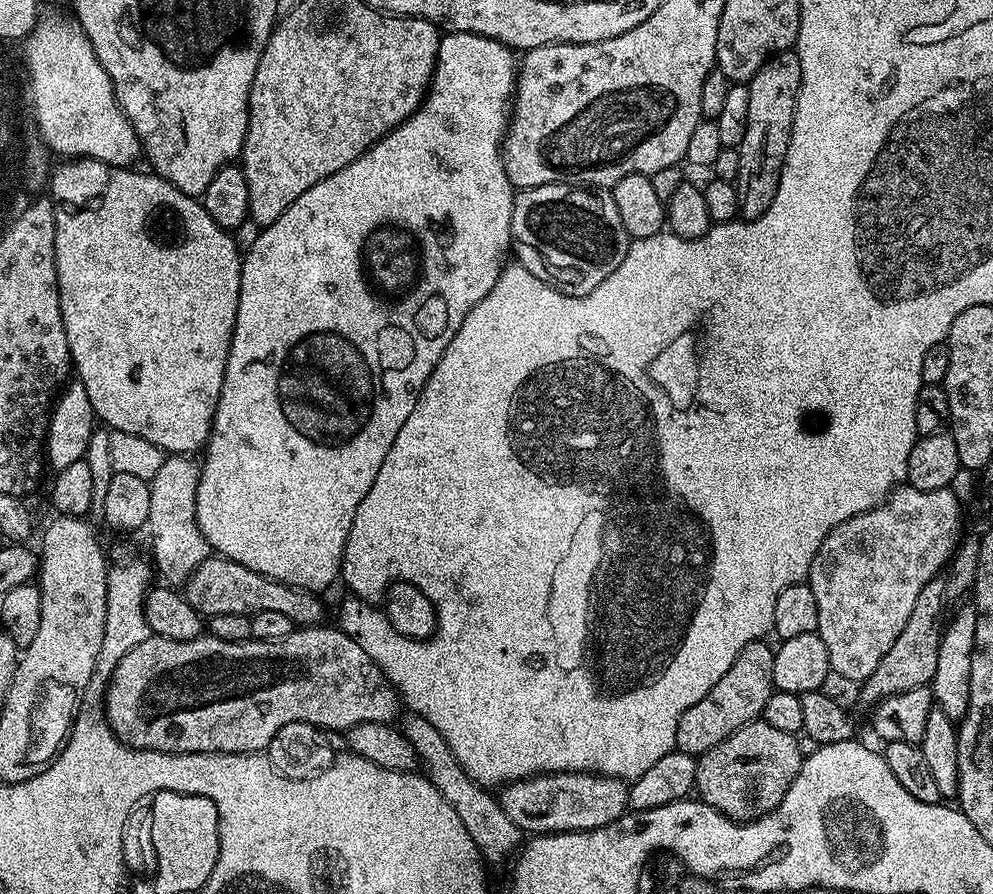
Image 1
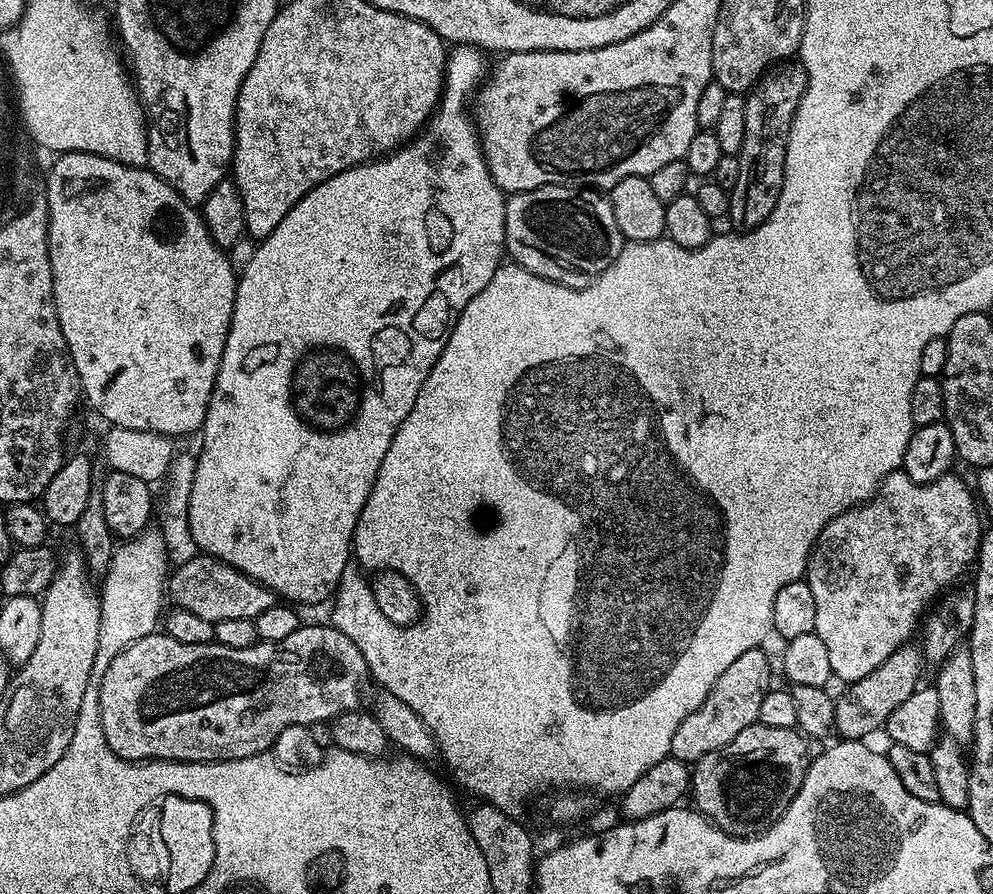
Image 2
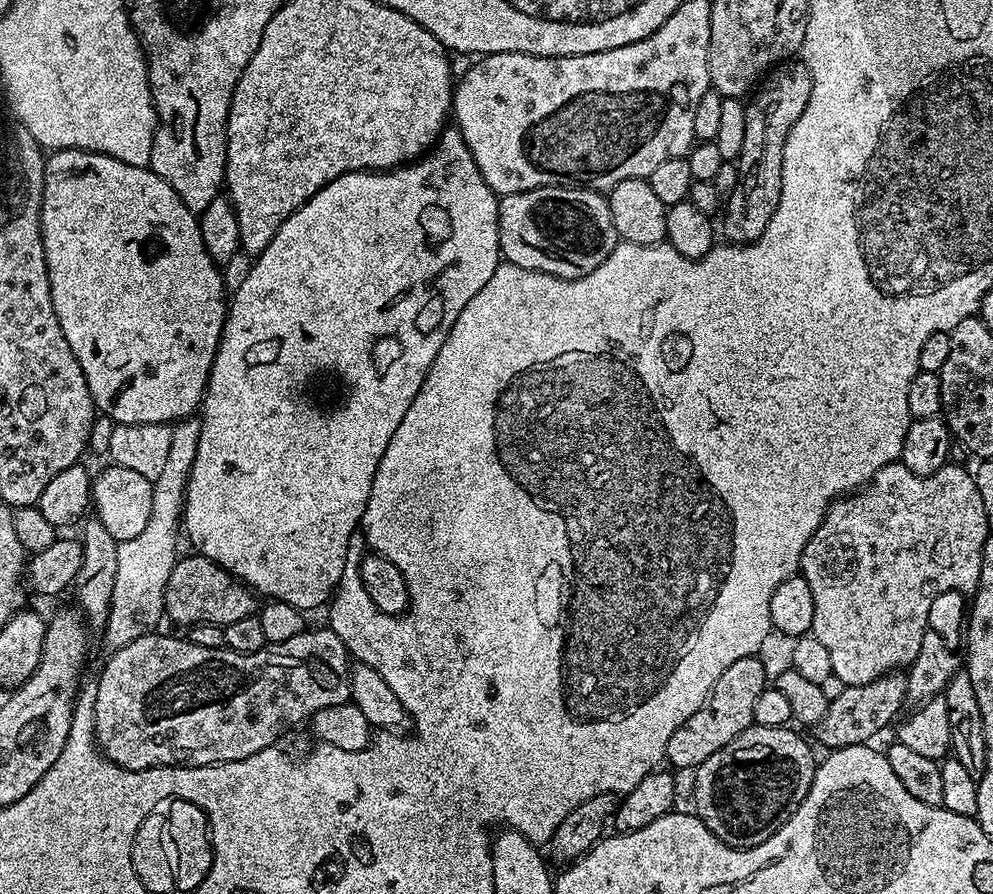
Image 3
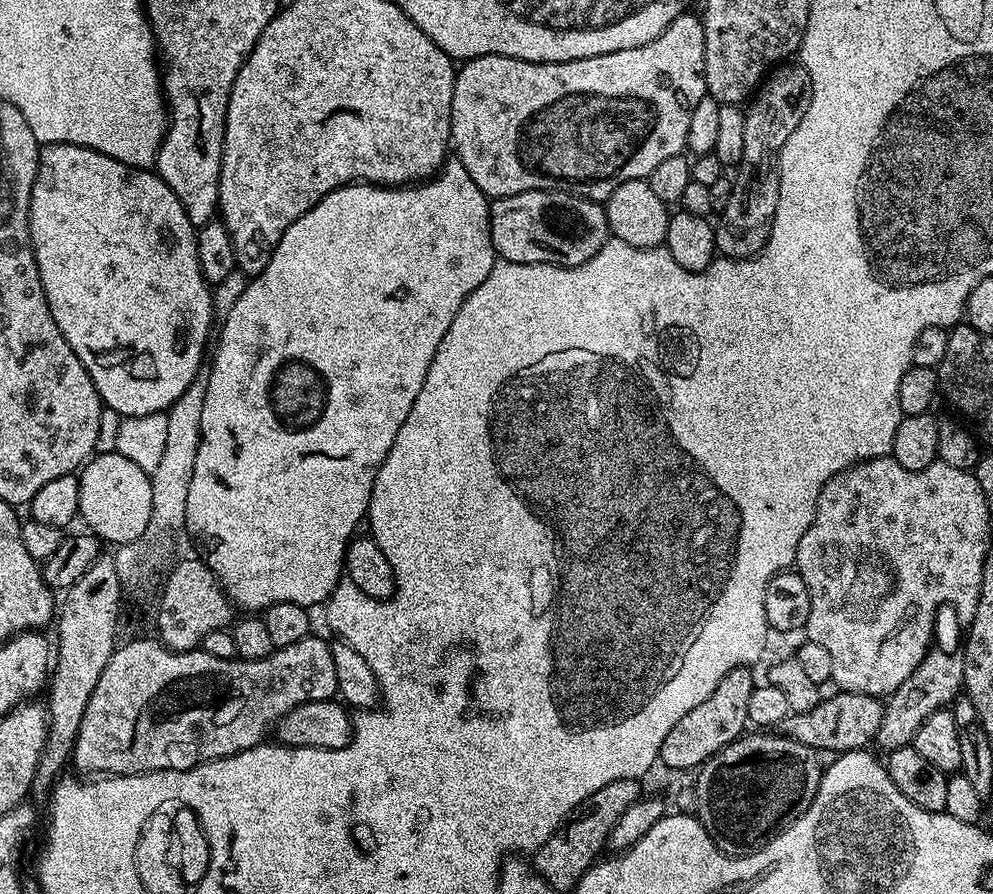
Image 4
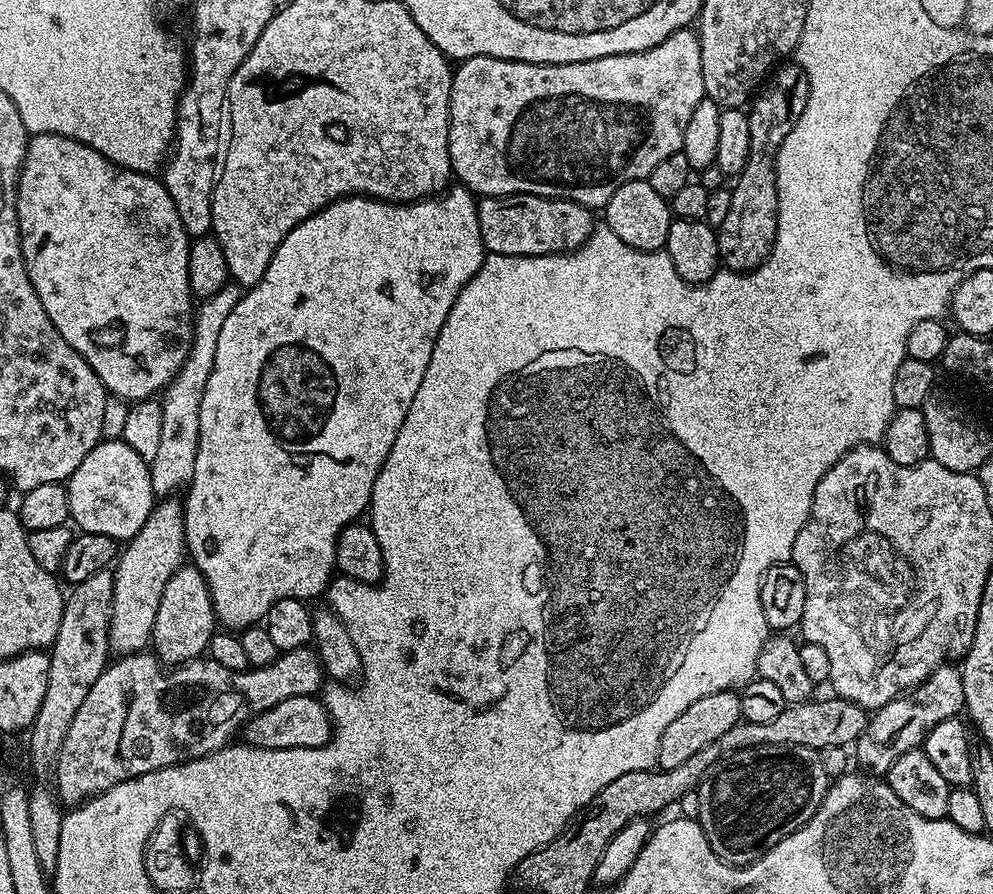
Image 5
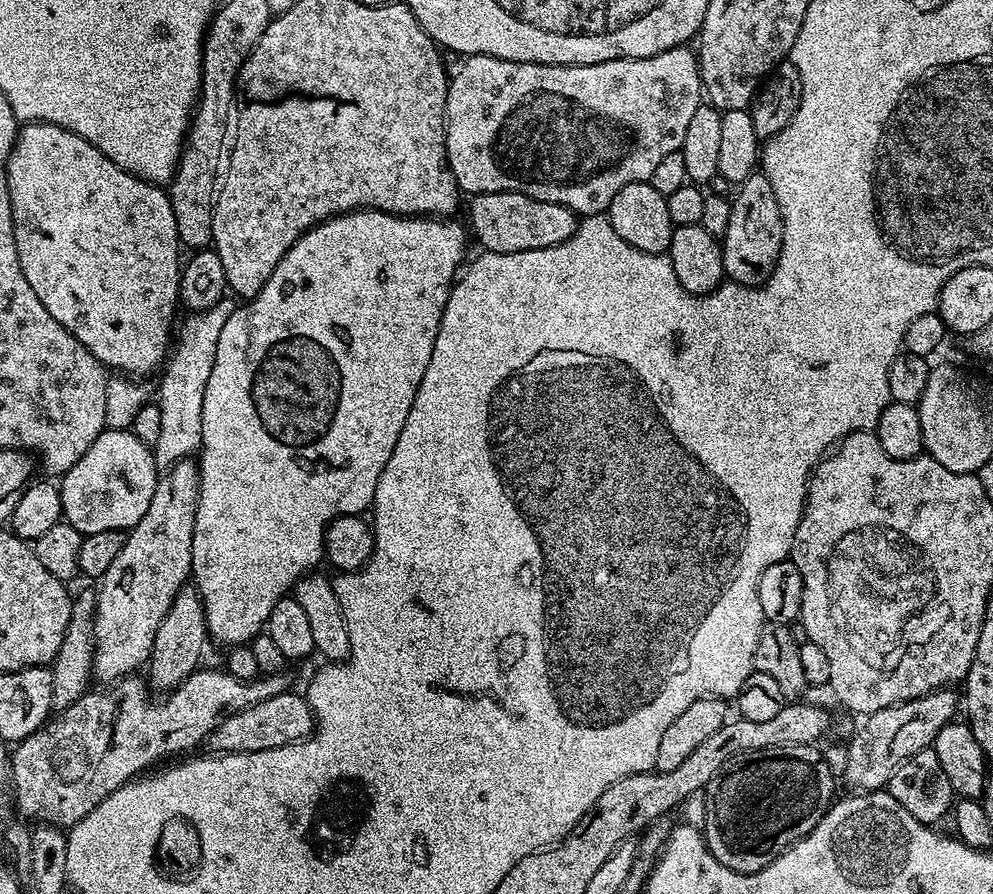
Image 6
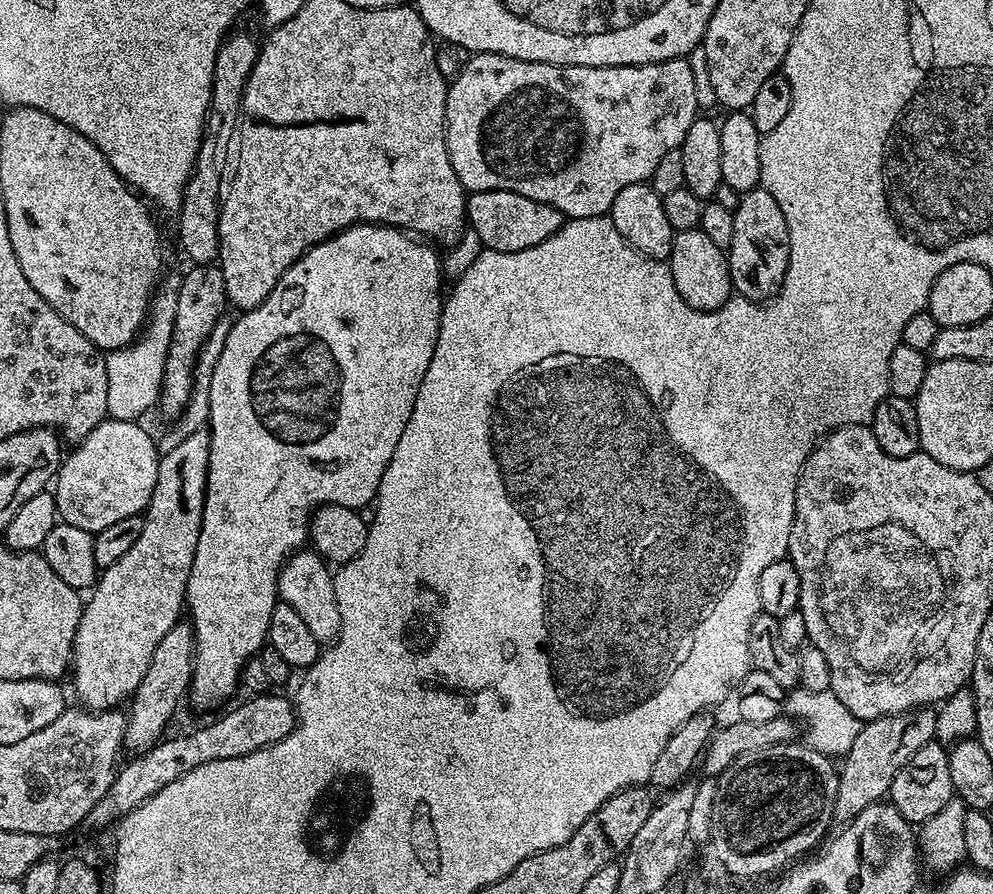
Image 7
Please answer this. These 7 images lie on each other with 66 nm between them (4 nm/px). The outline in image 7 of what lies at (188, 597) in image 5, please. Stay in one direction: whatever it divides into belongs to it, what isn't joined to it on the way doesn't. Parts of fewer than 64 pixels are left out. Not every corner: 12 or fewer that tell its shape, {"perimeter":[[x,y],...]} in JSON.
{"perimeter":[[191,623],[170,626],[131,696],[124,748],[148,752],[192,687]]}

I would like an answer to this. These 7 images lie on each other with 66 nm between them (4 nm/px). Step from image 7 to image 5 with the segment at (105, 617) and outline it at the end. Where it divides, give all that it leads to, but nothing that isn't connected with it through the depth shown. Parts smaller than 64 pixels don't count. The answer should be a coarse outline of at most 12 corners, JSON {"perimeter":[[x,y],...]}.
{"perimeter":[[153,507],[114,564],[111,651],[149,647],[186,560],[184,507]]}

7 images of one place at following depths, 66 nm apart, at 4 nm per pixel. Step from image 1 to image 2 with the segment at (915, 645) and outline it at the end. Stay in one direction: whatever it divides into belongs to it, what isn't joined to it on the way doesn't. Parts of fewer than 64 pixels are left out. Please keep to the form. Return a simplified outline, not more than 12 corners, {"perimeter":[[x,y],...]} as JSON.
{"perimeter":[[912,642],[835,701],[834,732],[863,741],[921,687]]}

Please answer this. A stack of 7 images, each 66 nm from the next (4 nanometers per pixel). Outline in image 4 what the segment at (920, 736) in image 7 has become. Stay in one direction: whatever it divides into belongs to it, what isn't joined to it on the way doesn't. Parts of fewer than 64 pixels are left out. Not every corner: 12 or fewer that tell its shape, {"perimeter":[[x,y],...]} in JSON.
{"perimeter":[[929,648],[887,697],[874,741],[909,747],[961,695],[963,655]]}

